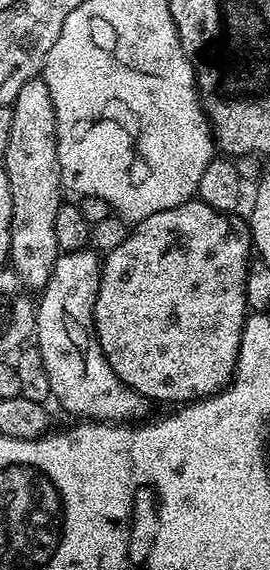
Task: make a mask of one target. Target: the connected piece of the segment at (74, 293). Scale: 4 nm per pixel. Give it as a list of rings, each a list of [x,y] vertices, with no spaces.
[[[91,249],[81,251],[65,251],[53,265],[53,273],[49,281],[41,289],[43,296],[38,296],[35,309],[34,346],[39,348],[41,358],[45,361],[45,373],[49,373],[49,385],[52,396],[71,415],[79,415],[83,421],[139,421],[149,407],[148,400],[133,389],[129,389],[113,373],[109,361],[95,336],[95,302],[99,292],[99,273],[101,259]]]

